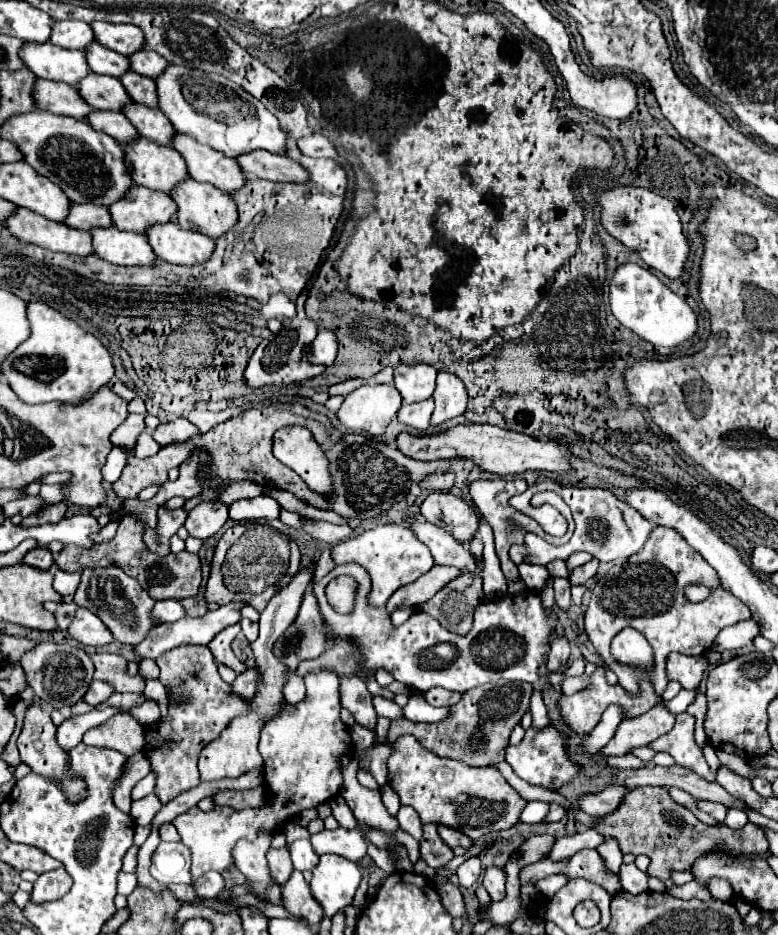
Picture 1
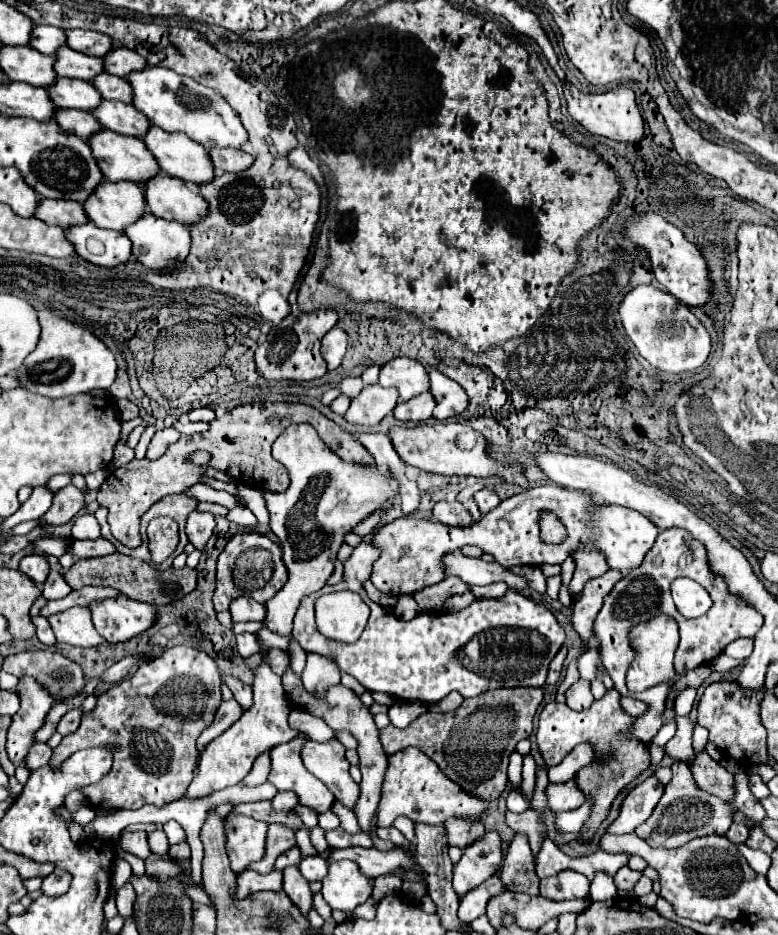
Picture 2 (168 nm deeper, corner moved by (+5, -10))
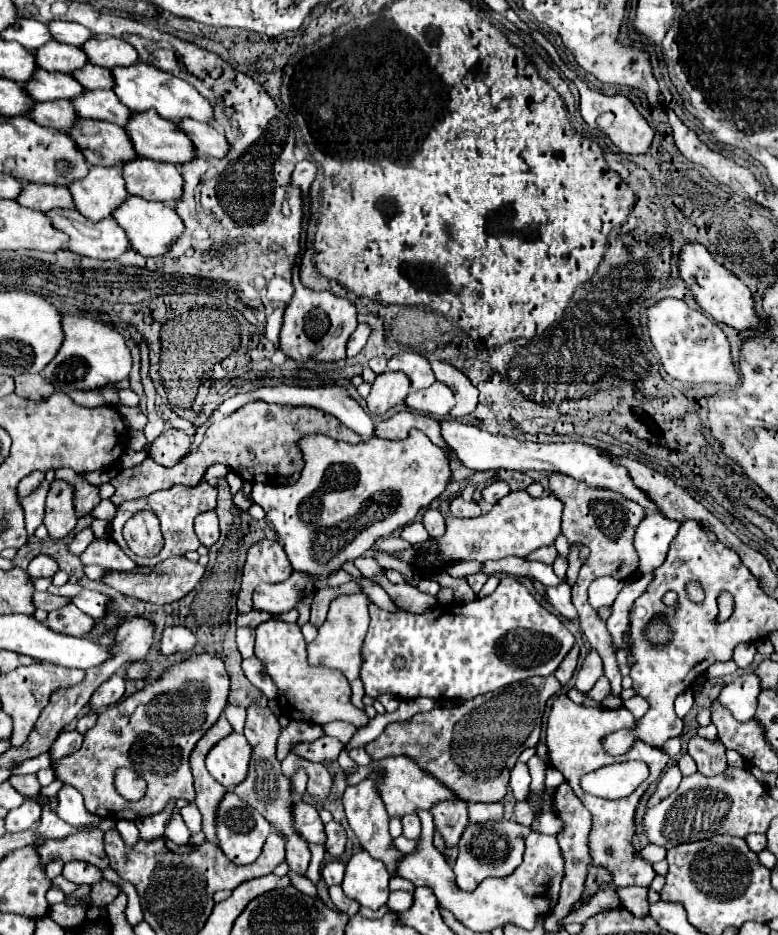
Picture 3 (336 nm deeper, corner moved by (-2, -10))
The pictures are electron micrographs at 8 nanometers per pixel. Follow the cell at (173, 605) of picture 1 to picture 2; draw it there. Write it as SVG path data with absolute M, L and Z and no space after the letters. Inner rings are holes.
M103 598L103 602L93 602L93 606L87 606L93 614L93 624L95 630L109 642L123 642L129 640L145 630L149 630L155 624L155 606L145 604L145 602L137 602L137 600L129 600L129 598Z

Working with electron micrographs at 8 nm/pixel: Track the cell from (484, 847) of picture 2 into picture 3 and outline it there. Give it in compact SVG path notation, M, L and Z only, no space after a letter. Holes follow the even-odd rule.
M498 820L498 822L484 822L484 824L476 824L476 826L466 826L466 830L458 842L460 852L458 852L458 858L454 864L454 874L456 874L458 886L466 892L472 892L488 876L512 874L516 870L516 866L522 862L524 842L530 832L532 832L530 828L520 826L514 820ZM492 856L498 856L498 858L492 860Z

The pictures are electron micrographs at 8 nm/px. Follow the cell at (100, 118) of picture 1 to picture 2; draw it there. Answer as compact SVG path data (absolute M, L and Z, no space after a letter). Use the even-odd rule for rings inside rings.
M57 108L53 112L53 120L69 134L75 134L79 138L89 138L93 132L99 130L99 122L85 110L61 110Z

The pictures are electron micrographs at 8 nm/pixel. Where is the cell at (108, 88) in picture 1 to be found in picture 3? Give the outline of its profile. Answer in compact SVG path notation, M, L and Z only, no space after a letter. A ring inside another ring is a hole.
M36 70L32 82L28 82L24 88L36 102L72 100L84 94L84 86L80 86L80 82L74 76L52 74L46 70Z

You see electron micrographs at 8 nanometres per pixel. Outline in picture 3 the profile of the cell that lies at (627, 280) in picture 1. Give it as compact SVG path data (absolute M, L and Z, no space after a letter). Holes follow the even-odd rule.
M662 298L646 308L646 328L652 346L660 354L660 362L664 370L680 380L680 382L716 382L732 386L738 382L738 372L734 370L730 358L730 344L720 330L720 326L710 320L704 312L692 310L684 300L678 298Z

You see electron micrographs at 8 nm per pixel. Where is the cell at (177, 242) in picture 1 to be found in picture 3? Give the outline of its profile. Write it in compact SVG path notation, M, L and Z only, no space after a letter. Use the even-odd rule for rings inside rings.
M130 196L128 202L124 202L124 206L120 206L120 210L116 210L114 220L124 228L126 236L130 240L130 246L148 258L164 256L172 248L172 244L180 238L180 234L184 234L184 222L170 206L166 206L162 202L148 202L144 198L136 198L136 196Z

